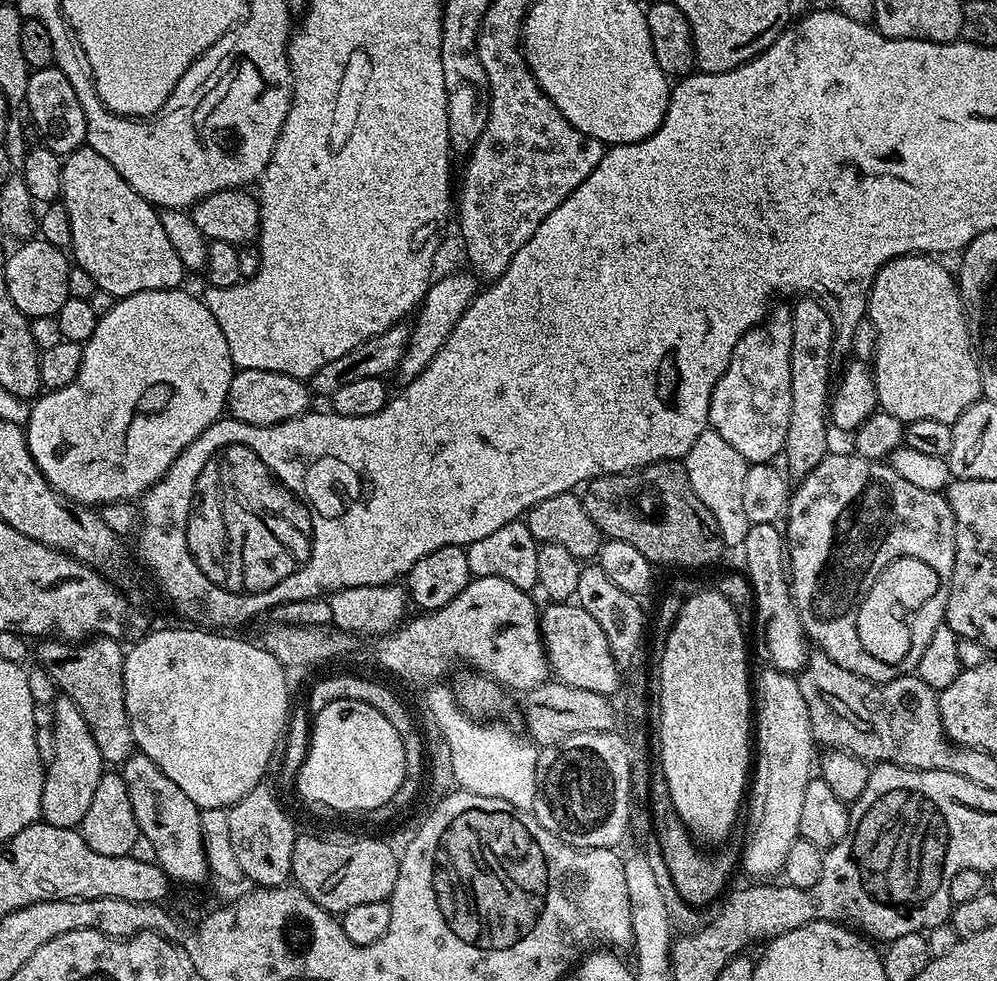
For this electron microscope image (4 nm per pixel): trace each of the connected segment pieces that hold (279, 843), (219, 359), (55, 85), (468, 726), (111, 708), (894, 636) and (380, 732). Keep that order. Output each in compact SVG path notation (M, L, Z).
M264 782L257 784L254 790L250 790L250 794L228 809L230 843L234 846L238 866L242 866L245 881L253 880L253 885L262 888L278 888L289 883L298 829L284 813L279 798L266 785Z
M169 288L163 292L139 292L133 296L125 296L117 299L116 304L108 313L101 315L96 321L94 334L84 344L84 357L82 366L70 382L70 386L59 388L56 392L48 392L41 395L31 405L32 413L26 423L26 435L28 449L42 474L50 482L54 490L58 490L63 496L77 504L99 506L101 504L113 504L116 500L131 500L143 497L144 493L156 484L166 474L173 462L198 438L198 434L206 431L211 424L216 423L225 415L228 402L228 391L232 381L234 365L230 358L230 346L226 346L226 334L222 334L222 326L214 318L214 314L208 309L207 304L199 295L191 296L180 288Z
M53 66L29 71L24 104L32 115L33 126L40 131L39 143L55 156L63 158L85 147L88 139L86 114L82 110L82 102L78 102L78 94L74 94L74 86L70 86L60 68Z
M445 683L427 685L424 692L424 704L446 742L452 776L457 782L455 785L463 791L482 797L502 798L518 809L531 811L535 807L537 792L536 766L540 753L537 745L523 735L515 737L506 727L496 724L500 722L487 722L468 715L456 702L456 693Z
M99 634L83 642L69 642L59 638L48 638L41 643L44 645L36 652L37 658L40 659L41 666L48 671L49 678L60 687L59 691L63 693L63 695L68 696L70 702L74 702L74 706L78 706L78 710L82 710L82 718L86 718L86 726L90 726L90 734L94 734L94 743L98 745L98 754L102 754L105 765L108 766L123 765L125 760L129 760L129 758L134 755L134 749L136 748L136 743L132 737L132 731L130 730L130 718L126 714L126 698L124 697L124 657L126 655L126 648L125 645L120 645L120 642L119 639Z
M899 556L886 565L870 590L863 593L856 609L858 642L862 642L866 654L874 654L878 662L900 664L910 650L913 617L941 586L939 574L916 556Z
M335 700L322 711L315 713L312 724L312 745L304 756L304 765L296 776L296 788L302 799L314 806L317 800L327 798L328 804L337 806L371 806L392 799L394 782L403 782L404 748L403 739L390 726L386 714L378 714L374 706L357 700Z

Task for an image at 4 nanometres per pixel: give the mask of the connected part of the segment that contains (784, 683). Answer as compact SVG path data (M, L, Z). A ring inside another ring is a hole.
M765 667L765 672L754 680L754 767L750 772L750 787L746 792L746 816L748 812L748 841L744 844L744 868L752 875L752 878L772 878L781 871L786 862L786 854L790 852L790 846L800 836L800 822L802 820L802 798L806 796L808 781L814 776L814 756L812 760L812 727L810 726L810 710L806 710L806 701L802 698L800 681L791 672L779 672L774 667Z

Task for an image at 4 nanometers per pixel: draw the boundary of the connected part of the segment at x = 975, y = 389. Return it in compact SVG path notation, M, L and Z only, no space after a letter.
M913 254L911 256L898 256L894 260L882 265L872 283L872 291L868 293L867 319L872 319L872 328L876 331L876 357L870 360L870 367L874 374L874 382L878 390L879 411L894 414L894 418L903 420L905 425L918 422L922 418L934 418L934 422L952 424L961 414L970 407L975 400L981 399L980 390L980 361L974 351L972 336L968 332L968 318L964 315L964 303L960 301L958 280L939 264L939 259L928 254Z

